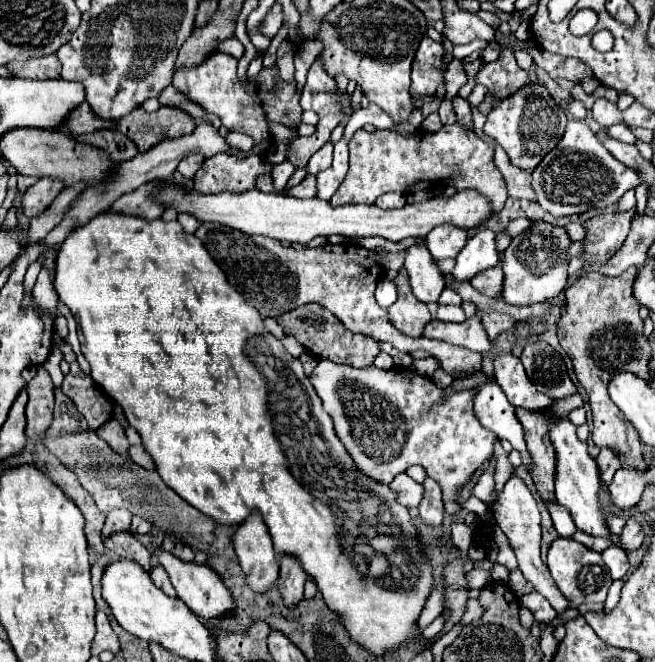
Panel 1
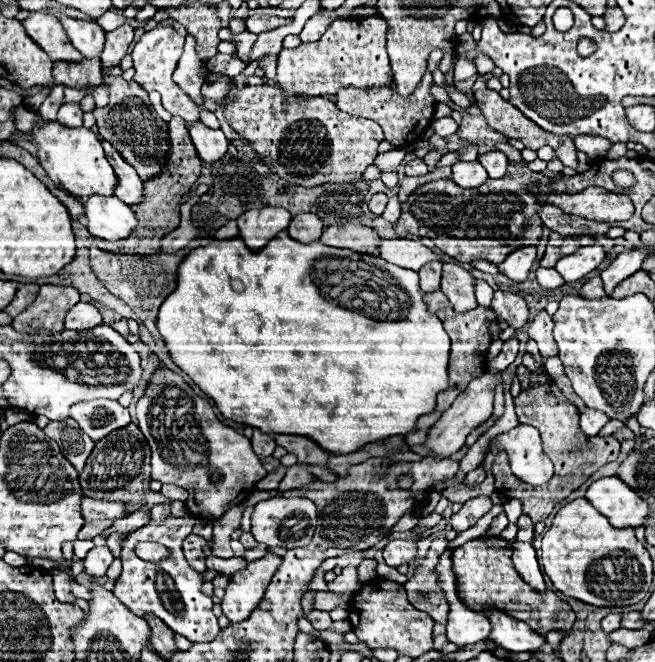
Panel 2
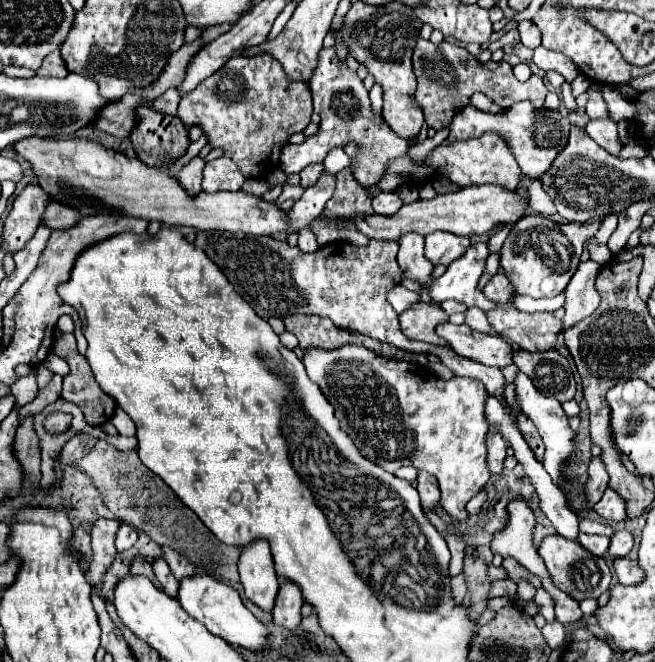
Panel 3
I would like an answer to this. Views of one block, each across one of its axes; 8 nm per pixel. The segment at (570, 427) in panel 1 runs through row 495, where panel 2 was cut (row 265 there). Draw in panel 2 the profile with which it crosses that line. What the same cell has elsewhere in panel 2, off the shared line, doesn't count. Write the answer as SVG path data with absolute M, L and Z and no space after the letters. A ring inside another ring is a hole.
M594 242L590 246L582 246L580 250L576 250L566 258L560 258L554 268L564 278L564 282L576 282L594 268L598 268L602 260L604 260L604 250L598 242Z

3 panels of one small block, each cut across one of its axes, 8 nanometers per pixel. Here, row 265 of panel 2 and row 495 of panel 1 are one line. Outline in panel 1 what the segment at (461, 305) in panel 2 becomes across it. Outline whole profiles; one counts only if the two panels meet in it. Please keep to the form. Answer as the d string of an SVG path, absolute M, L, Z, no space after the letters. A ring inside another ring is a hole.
M330 360L318 362L310 374L310 384L320 396L324 410L332 416L340 442L364 476L380 484L390 484L396 474L406 472L412 464L426 468L428 476L442 486L446 512L454 516L452 542L464 559L469 560L472 528L456 520L456 512L460 510L456 492L488 462L496 442L496 436L474 418L474 390L442 390L428 376L420 376L408 368L350 368Z

